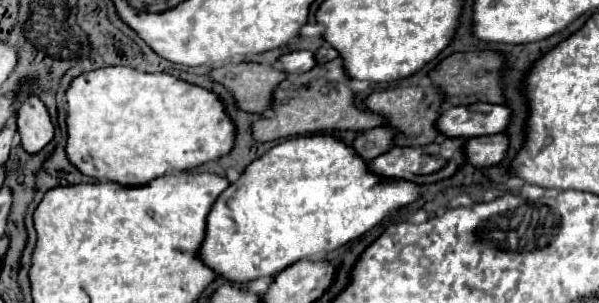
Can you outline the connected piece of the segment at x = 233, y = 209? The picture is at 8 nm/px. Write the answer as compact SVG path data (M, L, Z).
M334 135L294 137L264 153L250 163L246 171L216 199L208 215L208 231L200 257L224 279L248 283L264 275L276 275L284 267L304 259L330 253L350 241L360 239L366 231L380 225L394 211L418 201L422 187L406 179L376 179L368 171L368 161L356 159L352 147Z

